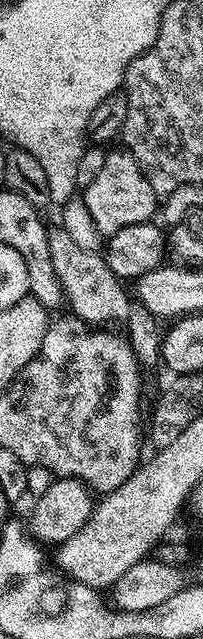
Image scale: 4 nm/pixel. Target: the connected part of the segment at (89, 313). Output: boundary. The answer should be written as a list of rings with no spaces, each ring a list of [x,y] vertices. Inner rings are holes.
[[[61,229],[50,231],[50,256],[52,269],[56,269],[56,277],[62,286],[65,302],[77,318],[91,325],[106,325],[109,319],[126,321],[132,310],[130,299],[126,296],[123,280],[116,278],[105,258],[97,251],[80,249],[76,242]]]

